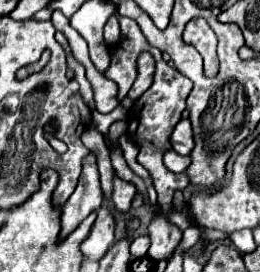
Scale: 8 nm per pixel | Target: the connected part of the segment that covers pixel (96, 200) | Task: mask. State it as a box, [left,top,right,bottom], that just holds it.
[59,154,101,238]

